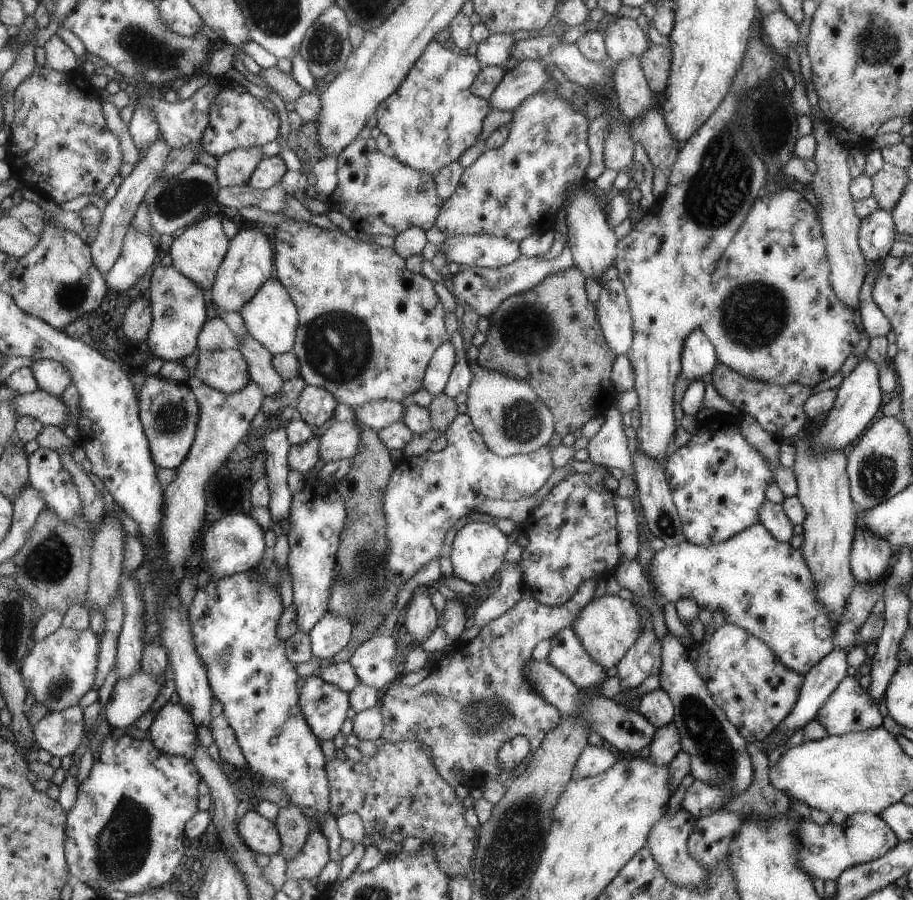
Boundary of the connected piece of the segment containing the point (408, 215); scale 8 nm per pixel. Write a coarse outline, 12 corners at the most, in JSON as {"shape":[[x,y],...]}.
{"shape":[[375,138],[338,156],[328,198],[357,231],[436,226],[436,175]]}

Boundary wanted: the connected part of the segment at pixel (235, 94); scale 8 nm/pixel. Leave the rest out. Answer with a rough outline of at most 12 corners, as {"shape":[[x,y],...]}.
{"shape":[[223,79],[204,150],[218,160],[279,136],[281,118]]}

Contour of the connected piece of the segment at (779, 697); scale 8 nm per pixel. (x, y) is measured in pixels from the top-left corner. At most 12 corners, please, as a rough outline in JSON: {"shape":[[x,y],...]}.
{"shape":[[723,623],[693,664],[747,743],[793,708],[803,674]]}

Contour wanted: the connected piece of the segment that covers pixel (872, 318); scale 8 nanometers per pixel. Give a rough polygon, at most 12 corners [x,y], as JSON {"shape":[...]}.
{"shape":[[871,268],[858,292],[860,321],[869,338],[891,330],[872,299],[876,273]]}

